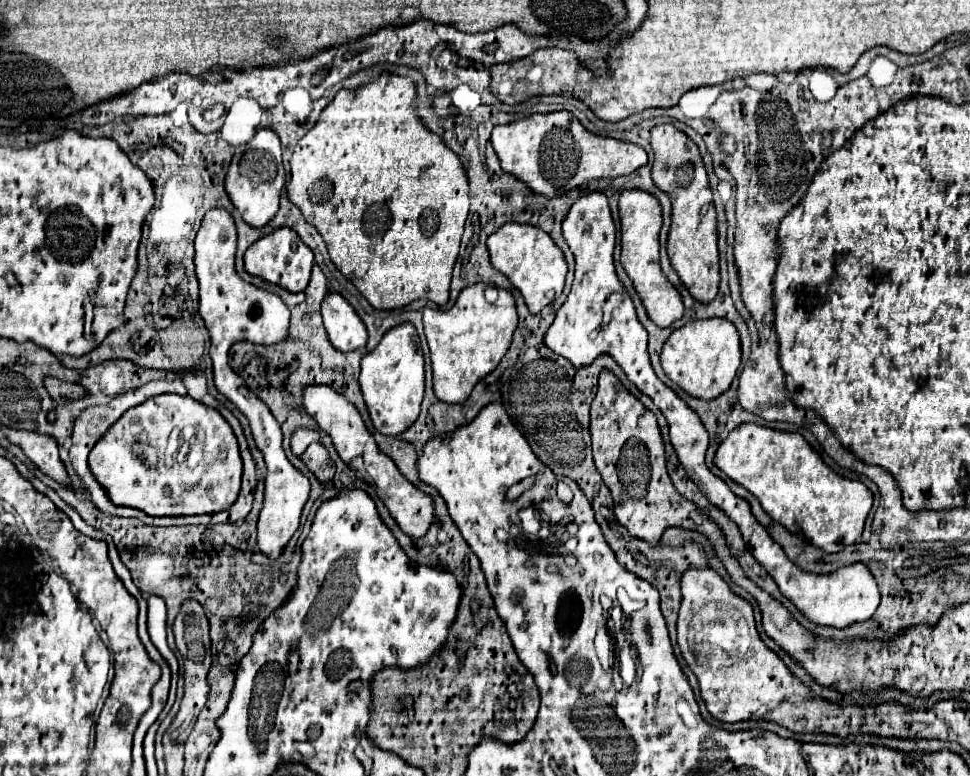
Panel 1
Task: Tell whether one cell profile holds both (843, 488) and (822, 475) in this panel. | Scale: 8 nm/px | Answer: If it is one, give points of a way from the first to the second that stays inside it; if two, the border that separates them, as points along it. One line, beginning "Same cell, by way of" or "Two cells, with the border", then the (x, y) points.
Same cell, by way of (830, 487)

